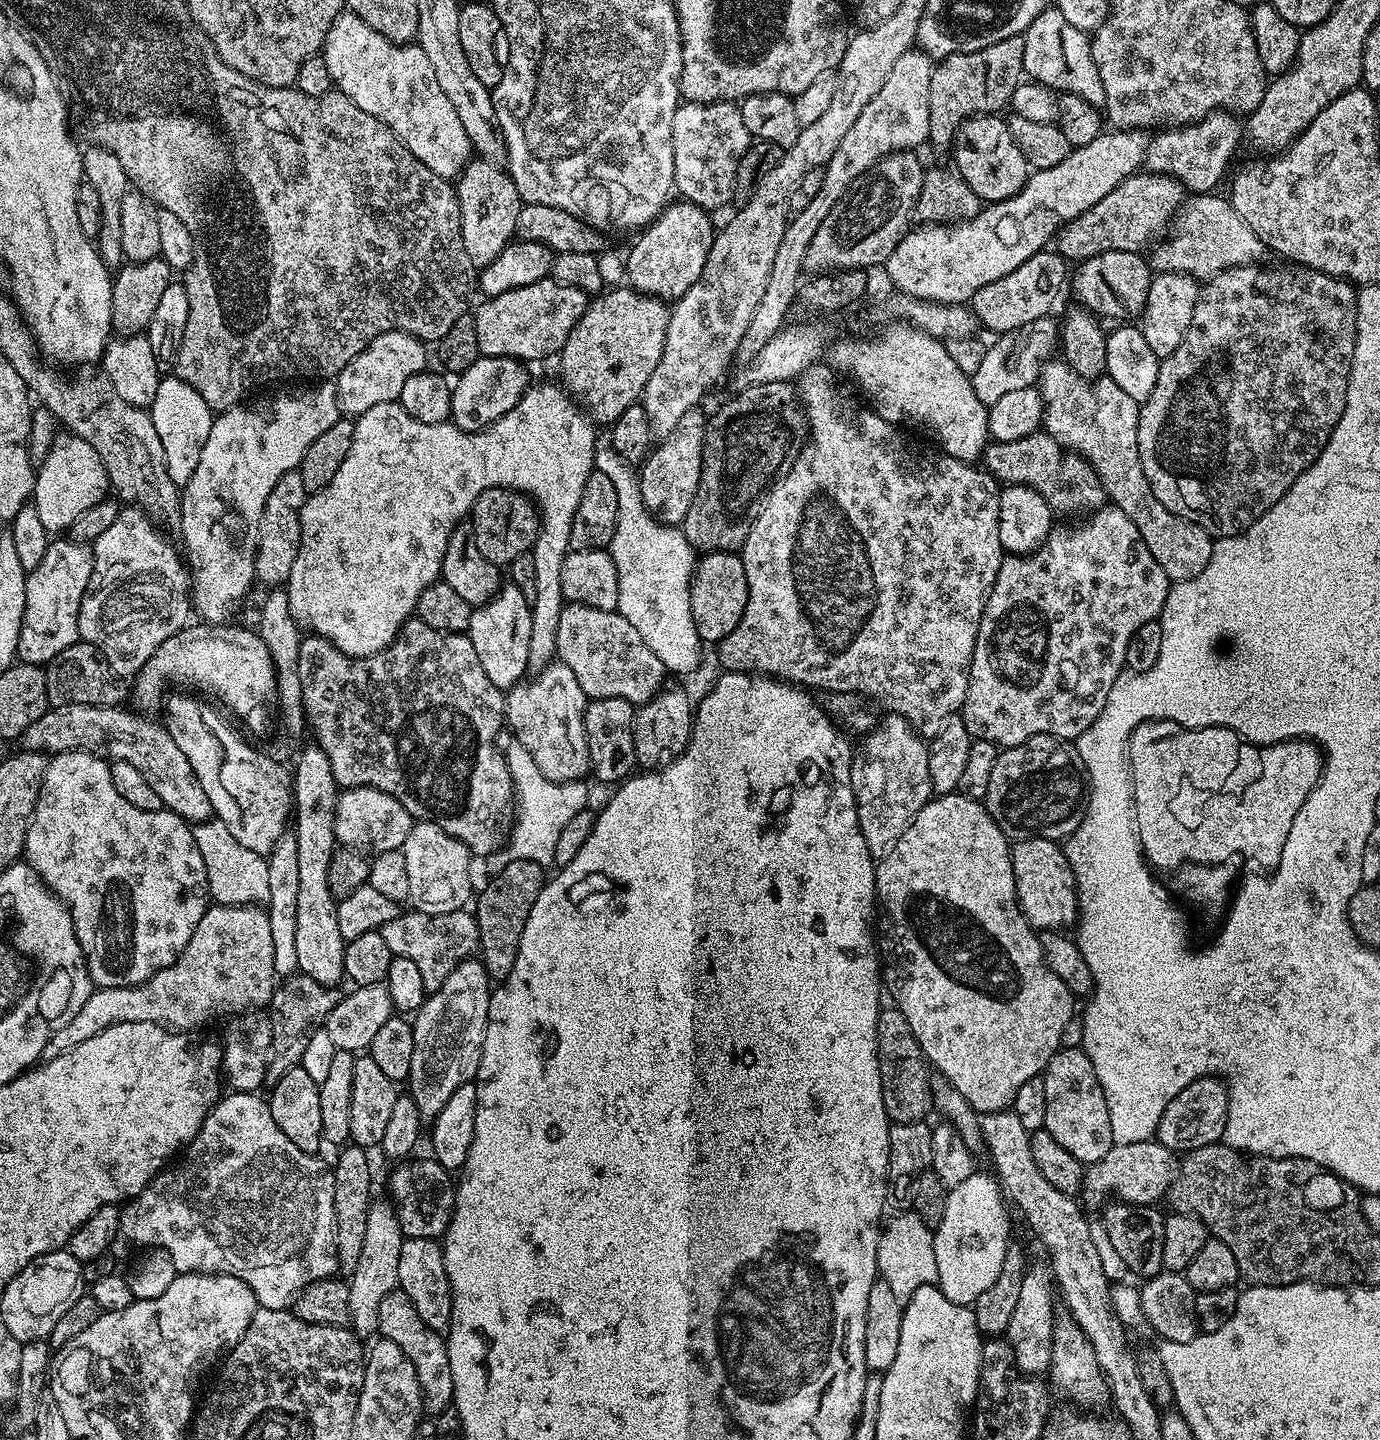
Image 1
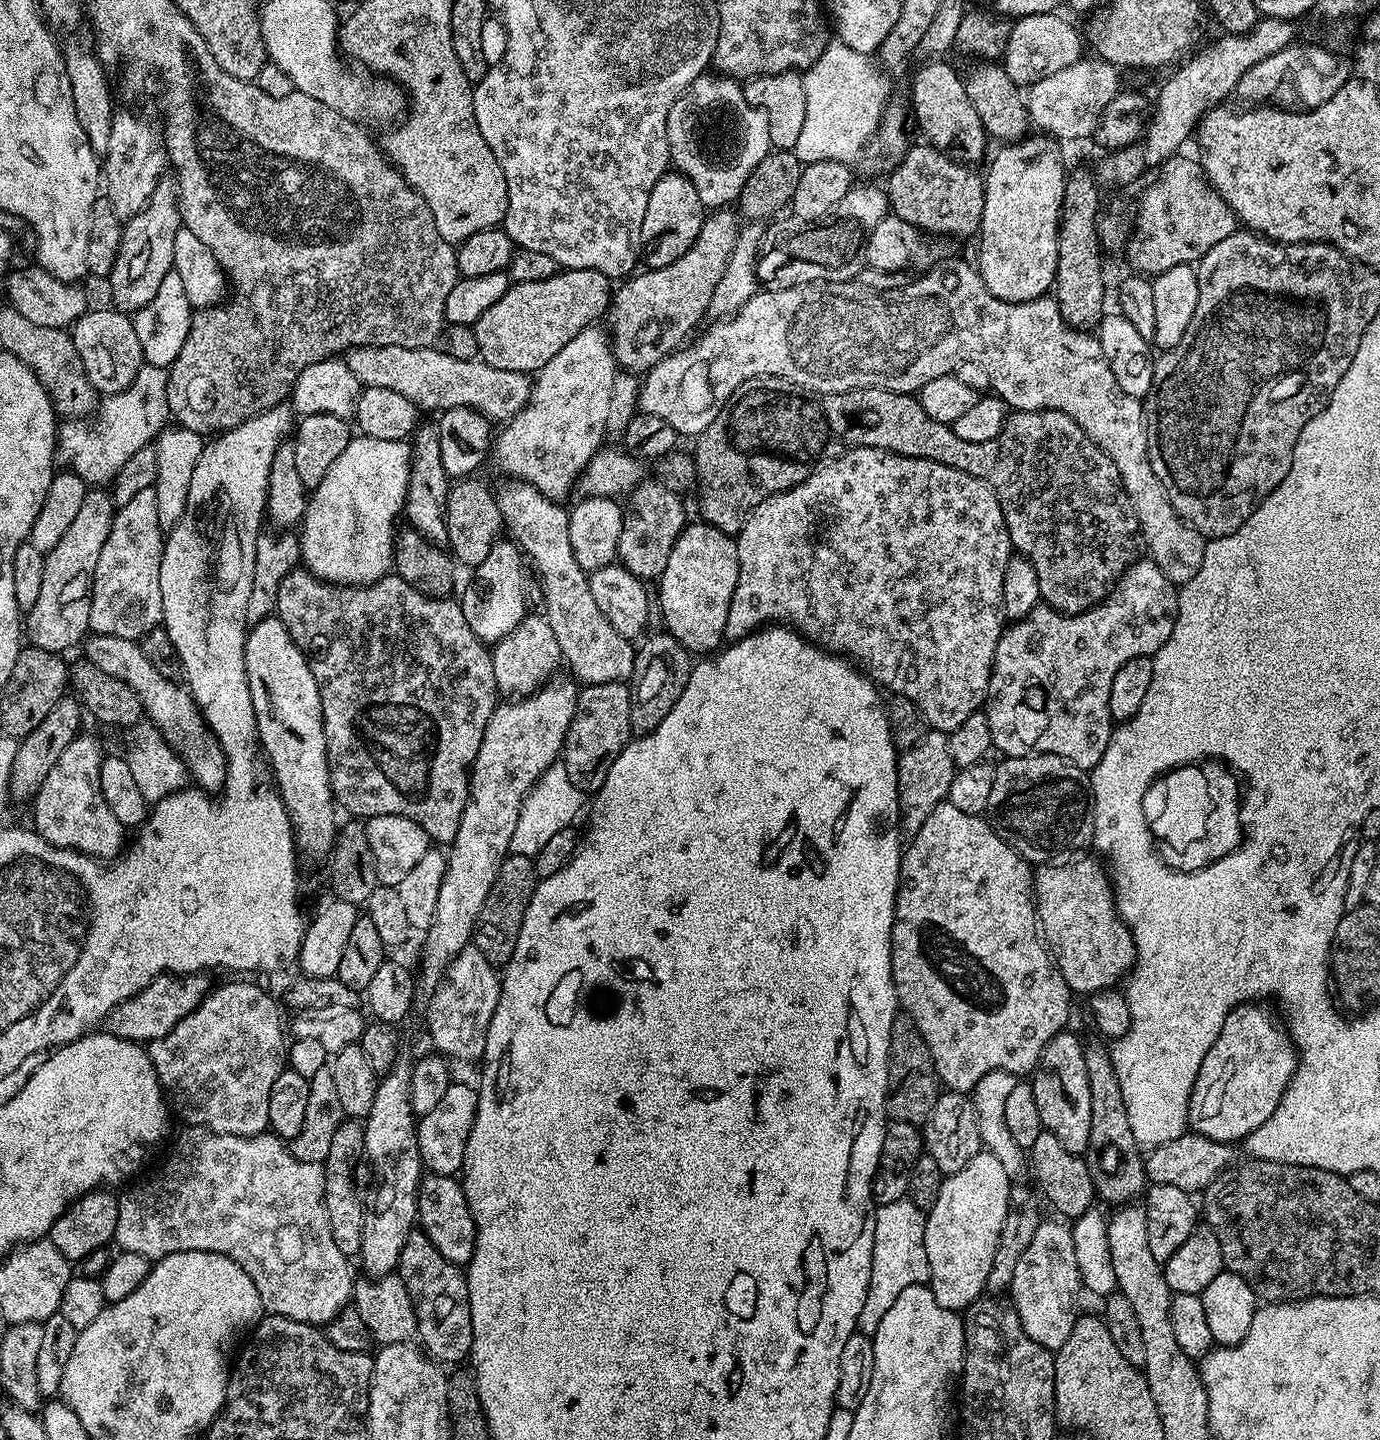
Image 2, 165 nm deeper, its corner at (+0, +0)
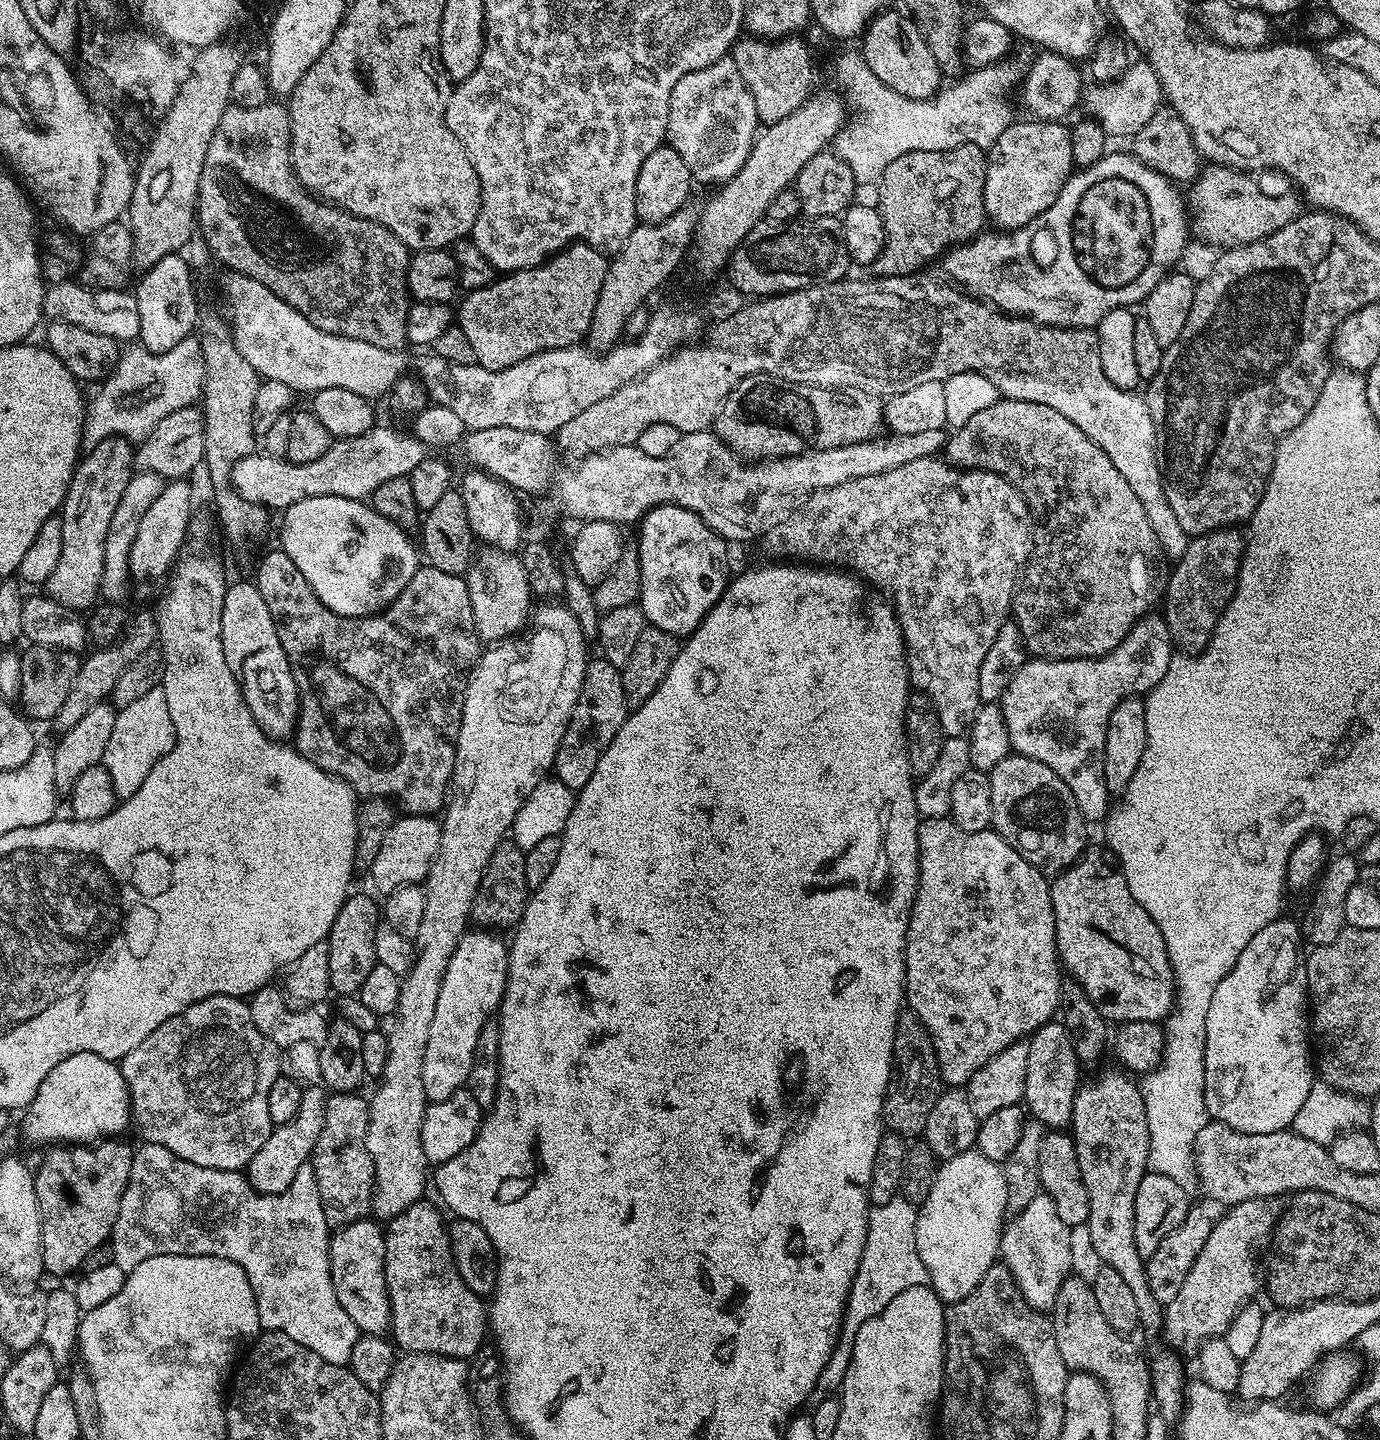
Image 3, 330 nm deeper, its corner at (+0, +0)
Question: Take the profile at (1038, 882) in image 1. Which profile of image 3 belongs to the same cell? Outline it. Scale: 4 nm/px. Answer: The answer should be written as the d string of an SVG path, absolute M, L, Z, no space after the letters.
M1081 858L1051 881L1056 954L1063 971L1086 990L1090 1002L1094 1002L1105 1020L1116 1026L1126 1022L1160 1022L1176 1003L1176 976L1166 954L1166 942L1154 918L1130 894L1126 878L1109 864L1104 860Z

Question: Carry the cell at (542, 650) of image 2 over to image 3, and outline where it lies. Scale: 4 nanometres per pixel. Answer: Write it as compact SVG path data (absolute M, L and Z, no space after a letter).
M484 546L475 553L463 578L470 596L470 614L476 627L476 634L484 642L495 642L515 637L521 631L520 623L525 623L524 607L533 601L533 594L528 589L526 570L519 555L497 552Z

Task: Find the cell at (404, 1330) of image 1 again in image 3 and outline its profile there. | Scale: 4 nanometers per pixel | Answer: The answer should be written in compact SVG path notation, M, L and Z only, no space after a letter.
M365 1218L358 1222L350 1222L346 1226L335 1229L331 1233L328 1242L328 1257L330 1258L330 1278L334 1282L334 1294L338 1296L338 1302L346 1314L350 1314L350 1322L365 1336L384 1336L390 1328L390 1317L388 1315L388 1293L384 1291L384 1228L375 1219Z

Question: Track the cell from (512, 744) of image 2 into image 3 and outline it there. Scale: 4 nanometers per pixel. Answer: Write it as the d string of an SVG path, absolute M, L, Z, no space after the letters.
M548 602L545 604L548 605L546 605L545 608L538 609L533 616L531 613L530 624L532 620L532 633L530 633L529 636L520 634L515 638L495 641L491 646L485 647L464 681L462 703L460 706L460 725L456 731L456 753L454 754L454 770L452 771L452 779L450 781L450 795L447 797L446 807L443 809L442 819L440 820L440 845L438 846L438 854L434 858L434 862L428 871L428 879L423 881L422 884L424 897L426 898L426 911L422 914L422 926L418 926L418 934L414 941L416 957L412 960L410 970L400 981L398 1006L390 1020L392 1025L387 1025L386 1028L388 1033L388 1045L390 1046L390 1051L386 1053L386 1070L382 1070L382 1074L375 1081L376 1093L370 1096L368 1106L368 1133L364 1139L363 1147L366 1149L368 1155L372 1157L372 1179L374 1181L374 1187L372 1190L371 1215L380 1222L393 1220L402 1210L406 1210L406 1206L418 1203L425 1195L424 1183L426 1183L427 1180L429 1183L430 1165L428 1159L422 1154L422 1118L424 1117L424 1109L429 1101L426 1098L424 1087L422 1086L422 1058L426 1058L426 1041L430 1038L430 1021L434 1019L434 1005L438 1002L438 986L442 986L442 974L446 974L446 966L450 962L450 954L454 954L460 937L464 935L466 929L469 927L474 894L478 888L478 882L486 870L486 862L490 862L490 854L494 854L496 847L505 843L514 818L518 814L518 810L524 804L524 797L531 794L534 790L534 786L538 786L540 781L549 775L550 769L555 765L556 751L560 748L564 731L568 725L568 719L574 710L574 702L582 690L582 678L584 677L584 671L590 659L589 653L584 653L584 643L586 643L584 630L580 627L576 615L563 603Z

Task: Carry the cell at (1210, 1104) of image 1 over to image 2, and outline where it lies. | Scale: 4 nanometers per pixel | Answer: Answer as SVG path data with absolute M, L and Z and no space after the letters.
M1260 1002L1238 1005L1226 1022L1222 1022L1222 1034L1218 1034L1214 1046L1210 1046L1210 1054L1202 1058L1188 1103L1188 1127L1195 1135L1223 1144L1242 1142L1274 1114L1286 1086L1292 1081L1296 1072L1296 1047L1292 1045L1292 1037L1281 1025L1280 1028L1276 1025L1275 1018L1264 1007Z

